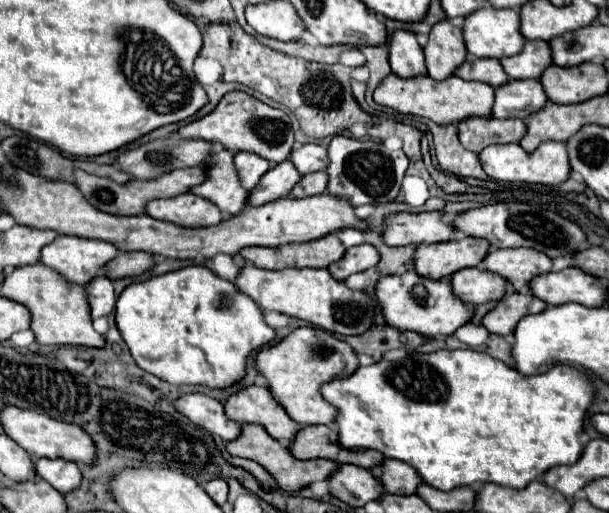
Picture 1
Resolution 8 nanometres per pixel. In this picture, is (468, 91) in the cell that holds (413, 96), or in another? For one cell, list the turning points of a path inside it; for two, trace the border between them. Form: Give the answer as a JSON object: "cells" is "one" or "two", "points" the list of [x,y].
{"cells":"one","points":[[440,96]]}

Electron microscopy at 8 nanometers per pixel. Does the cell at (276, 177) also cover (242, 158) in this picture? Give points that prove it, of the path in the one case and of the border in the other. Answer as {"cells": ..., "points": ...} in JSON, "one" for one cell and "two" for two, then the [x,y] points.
{"cells":"two","points":[[250,191],[254,190],[260,184],[261,178],[273,167],[273,165]]}

